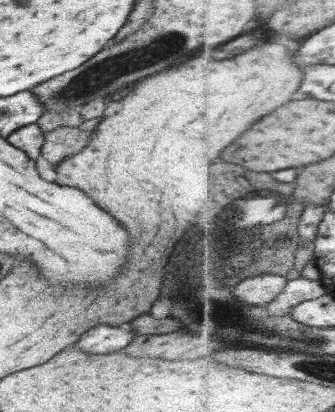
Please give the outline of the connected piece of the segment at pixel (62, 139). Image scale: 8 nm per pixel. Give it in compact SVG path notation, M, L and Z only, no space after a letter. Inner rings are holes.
M60 127L45 132L43 156L54 166L69 155L78 154L91 140L93 133L78 127Z

